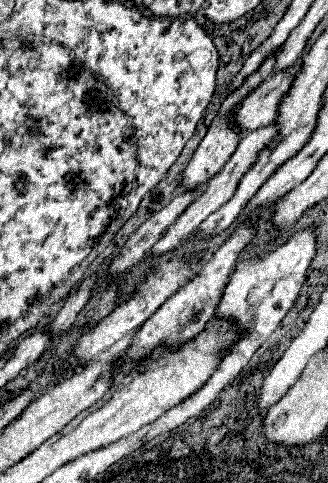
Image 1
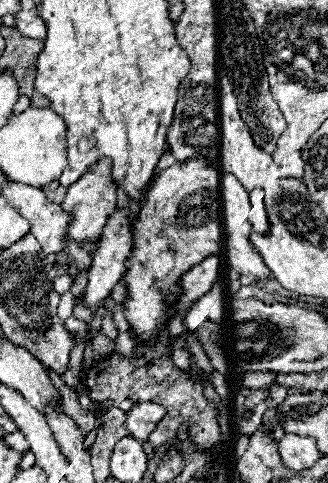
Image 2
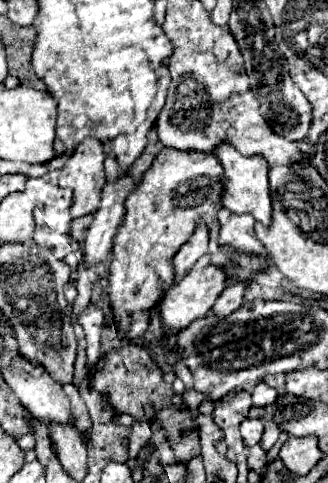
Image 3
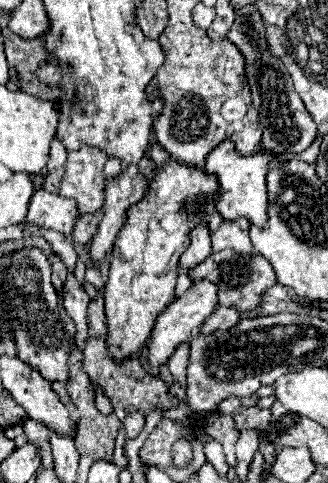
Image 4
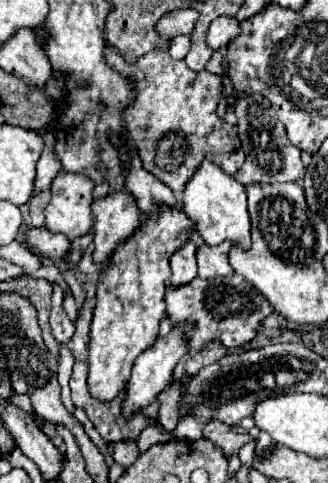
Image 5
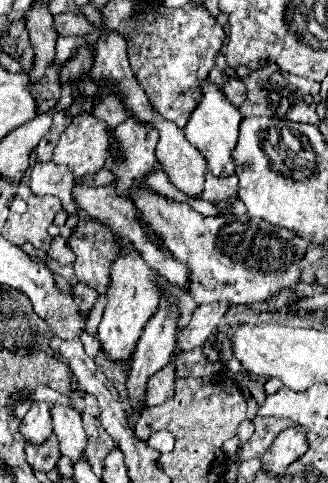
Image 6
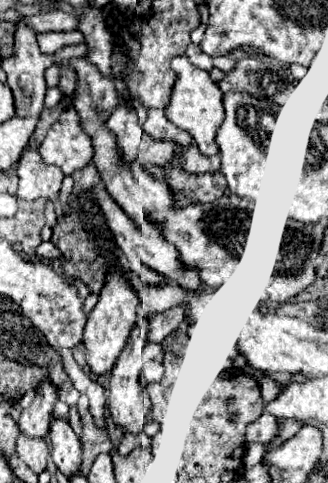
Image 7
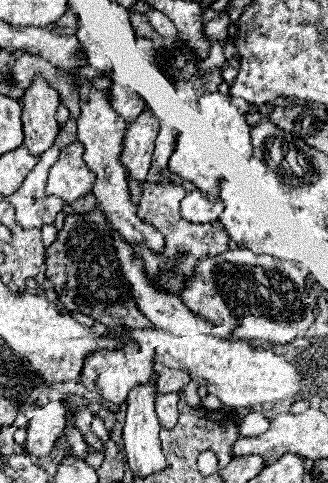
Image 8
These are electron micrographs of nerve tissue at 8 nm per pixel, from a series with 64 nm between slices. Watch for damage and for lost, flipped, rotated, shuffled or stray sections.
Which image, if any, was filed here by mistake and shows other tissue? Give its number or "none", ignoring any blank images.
1

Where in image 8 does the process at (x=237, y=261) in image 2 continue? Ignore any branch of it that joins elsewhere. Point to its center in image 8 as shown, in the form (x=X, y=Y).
(x=194, y=208)

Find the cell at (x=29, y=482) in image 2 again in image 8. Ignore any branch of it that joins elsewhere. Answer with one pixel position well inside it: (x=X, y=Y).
(x=47, y=422)

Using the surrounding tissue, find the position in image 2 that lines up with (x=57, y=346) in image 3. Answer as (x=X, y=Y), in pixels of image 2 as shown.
(x=52, y=345)

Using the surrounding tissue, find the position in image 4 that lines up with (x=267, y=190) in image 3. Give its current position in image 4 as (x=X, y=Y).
(x=267, y=201)

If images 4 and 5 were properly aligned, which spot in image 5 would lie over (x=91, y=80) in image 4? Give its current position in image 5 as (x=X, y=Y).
(x=75, y=111)

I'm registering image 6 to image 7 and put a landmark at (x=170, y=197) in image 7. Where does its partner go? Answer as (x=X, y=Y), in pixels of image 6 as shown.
(x=184, y=213)

